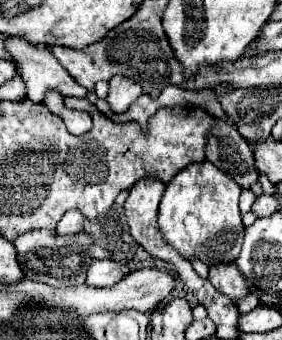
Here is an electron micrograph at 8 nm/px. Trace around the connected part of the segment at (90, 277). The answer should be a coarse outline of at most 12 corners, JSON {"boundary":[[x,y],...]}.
{"boundary":[[93,260],[87,284],[109,288],[131,272],[127,262]]}

